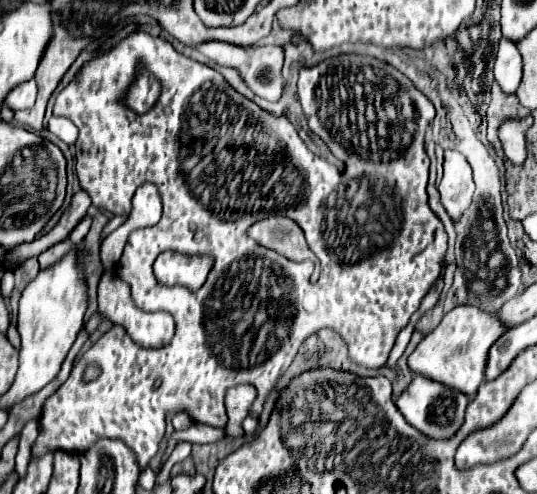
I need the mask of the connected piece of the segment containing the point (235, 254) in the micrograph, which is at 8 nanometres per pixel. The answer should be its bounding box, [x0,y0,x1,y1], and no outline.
[32,33,448,471]

